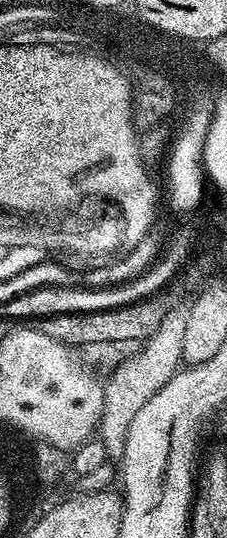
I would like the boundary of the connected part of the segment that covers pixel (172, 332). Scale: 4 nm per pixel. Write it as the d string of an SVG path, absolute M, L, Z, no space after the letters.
M170 311L160 325L138 348L131 352L117 368L109 374L105 382L104 416L100 422L98 437L105 445L109 460L120 461L124 455L127 431L141 407L177 373L183 362L183 341L186 318L183 314Z

